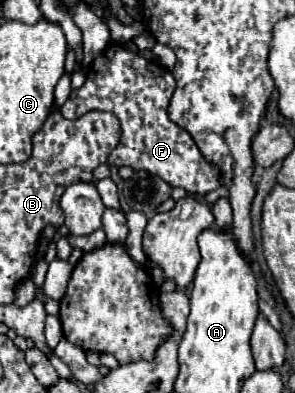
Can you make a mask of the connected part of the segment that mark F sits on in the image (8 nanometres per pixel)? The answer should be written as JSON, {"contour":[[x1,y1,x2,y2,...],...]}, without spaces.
{"contour":[[111,42,91,64,87,80,79,90,73,90,61,106,67,120,77,120,91,110,109,110,117,114,123,130,123,140,109,154,109,166,129,166,133,170,147,170,163,178,169,186,179,186,189,194,201,194,221,186,219,172,211,166,187,130,179,128,167,118,167,106,175,90,173,74,155,60,147,60,119,42]]}

